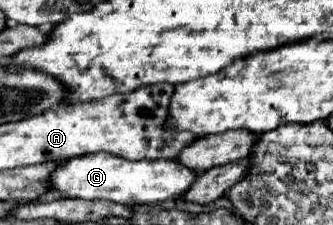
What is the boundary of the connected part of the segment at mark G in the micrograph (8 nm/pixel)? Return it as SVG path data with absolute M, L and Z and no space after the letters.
M85 154L63 162L51 174L51 190L65 194L65 198L111 200L127 206L153 204L183 196L195 182L195 170L187 170L179 160L127 160L115 154Z

